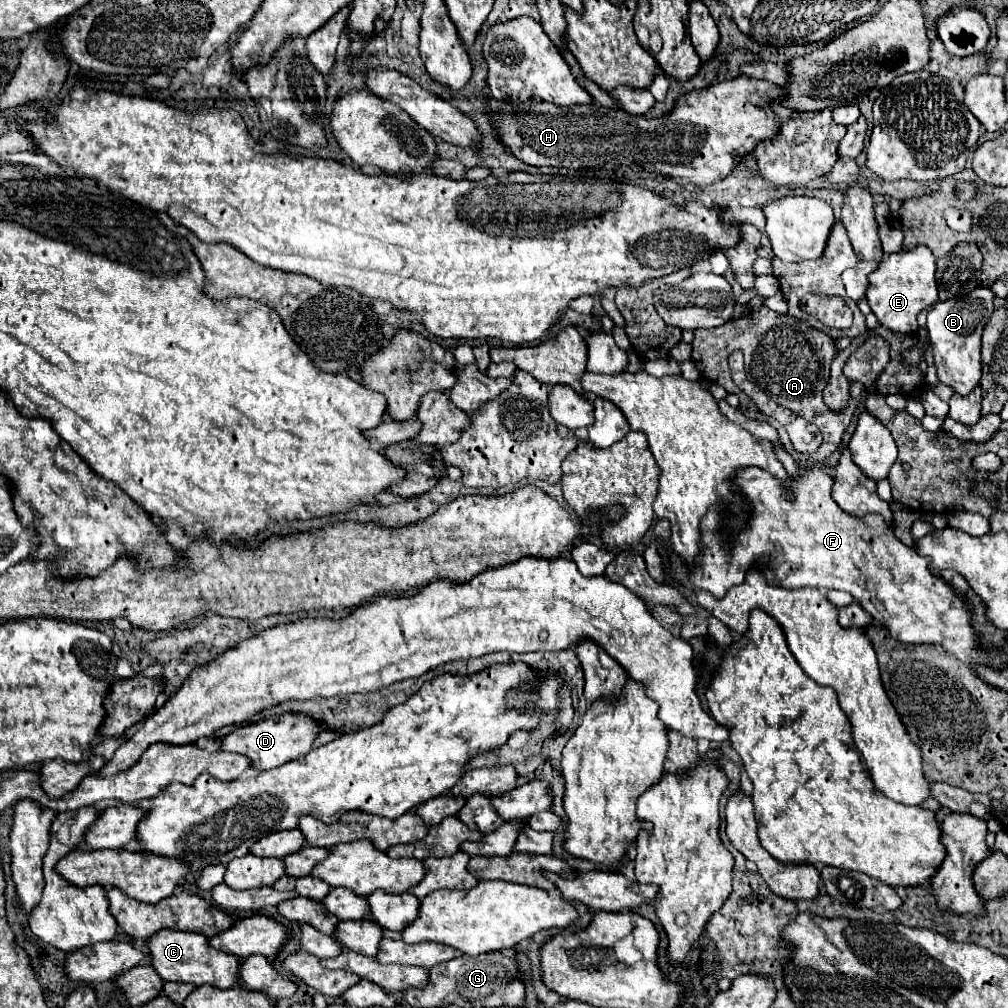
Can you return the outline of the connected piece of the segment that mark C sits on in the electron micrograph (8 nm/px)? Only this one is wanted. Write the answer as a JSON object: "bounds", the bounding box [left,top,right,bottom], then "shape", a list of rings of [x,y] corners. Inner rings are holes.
{"bounds":[146,931,240,989],"shape":[[[158,931],[146,941],[152,965],[156,967],[158,975],[164,981],[176,981],[176,983],[190,983],[194,987],[200,985],[212,985],[218,989],[230,989],[238,983],[238,971],[240,971],[240,959],[236,955],[216,951],[208,945],[208,939],[204,935],[196,933],[184,933],[184,931]]]}

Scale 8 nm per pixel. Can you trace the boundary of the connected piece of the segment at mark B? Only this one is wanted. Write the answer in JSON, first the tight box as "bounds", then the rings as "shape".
{"bounds":[926,287,996,395],"shape":[[[976,287],[968,295],[938,303],[928,313],[926,329],[932,345],[934,363],[938,367],[938,379],[944,385],[950,385],[960,395],[968,395],[980,383],[980,339],[984,325],[996,311],[996,305],[996,293],[990,287]]]}

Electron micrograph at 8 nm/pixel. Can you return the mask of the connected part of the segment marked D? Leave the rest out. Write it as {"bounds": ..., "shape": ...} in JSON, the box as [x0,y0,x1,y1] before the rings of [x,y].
{"bounds":[220,713,320,771],"shape":[[[284,713],[278,717],[268,717],[268,719],[260,719],[260,721],[236,727],[232,733],[220,739],[220,749],[240,753],[250,759],[254,769],[266,771],[266,769],[280,767],[286,761],[304,757],[312,749],[312,741],[318,735],[318,729],[320,729],[318,723],[308,715]]]}

